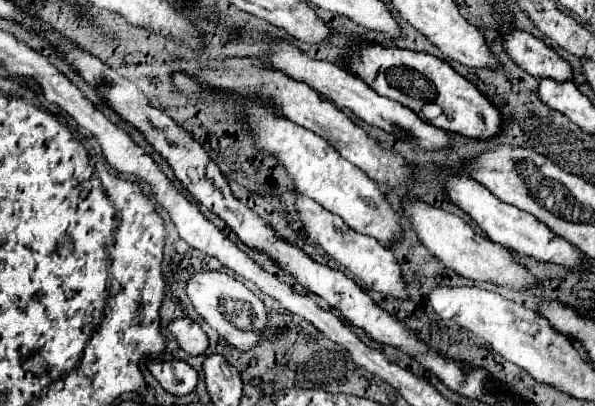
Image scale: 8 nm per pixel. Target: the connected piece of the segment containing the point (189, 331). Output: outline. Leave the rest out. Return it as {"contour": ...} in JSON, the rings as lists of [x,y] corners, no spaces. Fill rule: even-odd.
{"contour":[[[177,318],[169,324],[169,330],[175,334],[179,346],[189,354],[189,356],[199,356],[205,354],[209,348],[209,338],[203,332],[203,328],[193,322],[191,318]]]}

